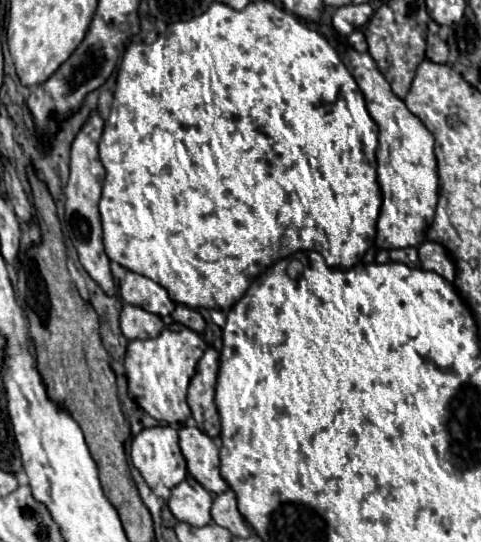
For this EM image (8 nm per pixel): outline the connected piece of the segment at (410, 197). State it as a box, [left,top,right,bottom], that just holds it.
[344,48,437,249]

